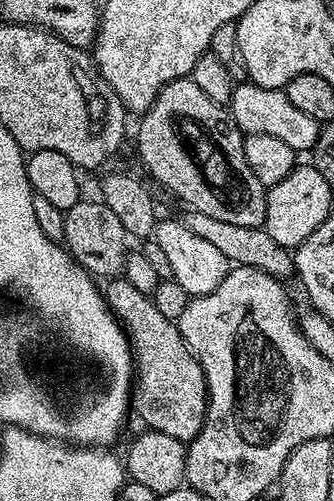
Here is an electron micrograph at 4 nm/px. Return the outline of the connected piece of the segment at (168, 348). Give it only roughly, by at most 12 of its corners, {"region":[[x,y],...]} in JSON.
{"region":[[103,288],[139,365],[144,427],[182,442],[203,430],[205,371],[148,295]]}

